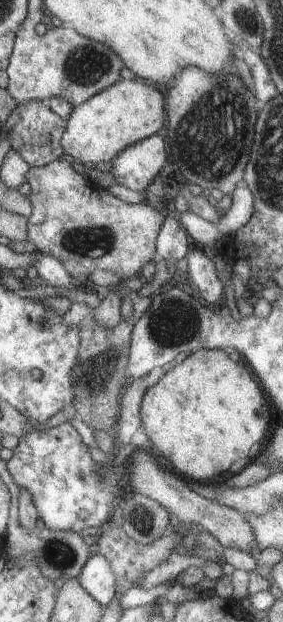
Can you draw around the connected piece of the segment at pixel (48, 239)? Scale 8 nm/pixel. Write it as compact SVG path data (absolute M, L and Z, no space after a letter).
M56 160L45 166L33 167L29 169L25 179L31 186L29 199L32 206L32 213L28 218L27 241L32 241L38 252L59 259L78 287L97 269L115 273L123 281L137 278L145 265L156 261L156 240L167 217L161 215L153 205L148 205L147 202L138 205L125 203L99 186L97 189L91 187L89 181L81 177L69 161Z

